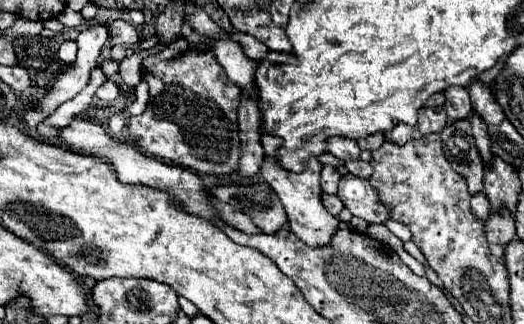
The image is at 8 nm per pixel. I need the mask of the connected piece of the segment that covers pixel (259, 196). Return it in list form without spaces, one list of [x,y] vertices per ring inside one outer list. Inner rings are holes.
[[[222,184],[210,192],[220,202],[232,204],[238,212],[250,216],[264,234],[278,232],[288,220],[284,206],[268,184]]]

